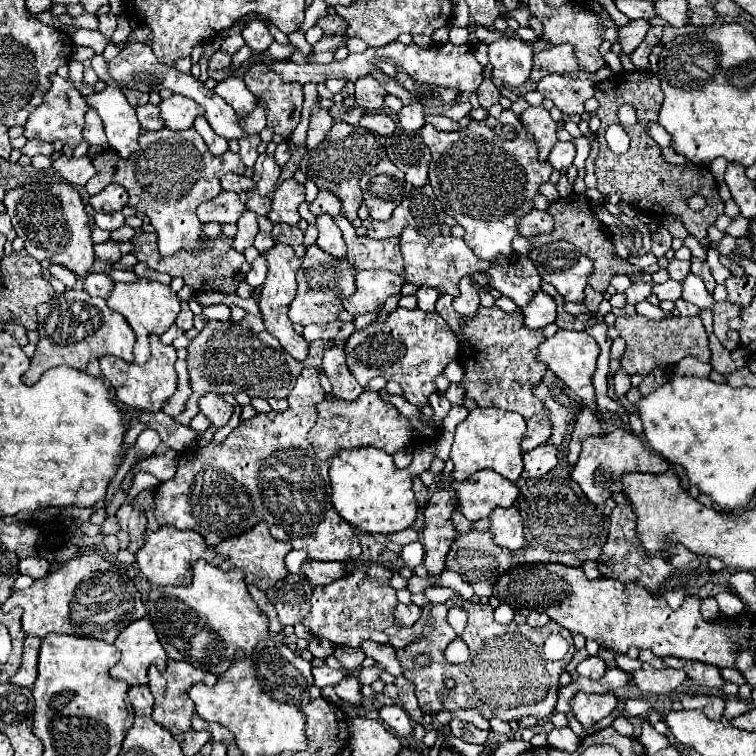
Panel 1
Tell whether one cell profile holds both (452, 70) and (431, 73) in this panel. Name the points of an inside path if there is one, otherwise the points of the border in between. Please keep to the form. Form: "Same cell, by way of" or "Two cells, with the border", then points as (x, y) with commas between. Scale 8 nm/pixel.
Same cell, by way of (441, 69)

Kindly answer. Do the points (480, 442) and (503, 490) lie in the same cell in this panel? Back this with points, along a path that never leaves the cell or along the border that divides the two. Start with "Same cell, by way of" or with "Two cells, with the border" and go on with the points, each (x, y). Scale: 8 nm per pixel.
Two cells, with the border (449, 478), (460, 482), (465, 481), (478, 471), (494, 470), (502, 475), (502, 477), (518, 483)

